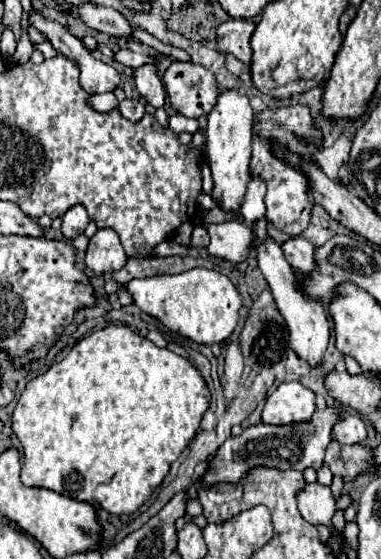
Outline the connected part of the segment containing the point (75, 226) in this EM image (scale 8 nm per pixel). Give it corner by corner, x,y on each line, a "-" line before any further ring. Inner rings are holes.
81,204
69,208
61,220
63,220
61,232
63,232
63,236
69,238
69,240
73,240
73,238
77,238
79,234
83,234
83,230
85,230
87,224
89,224
87,210
85,210

